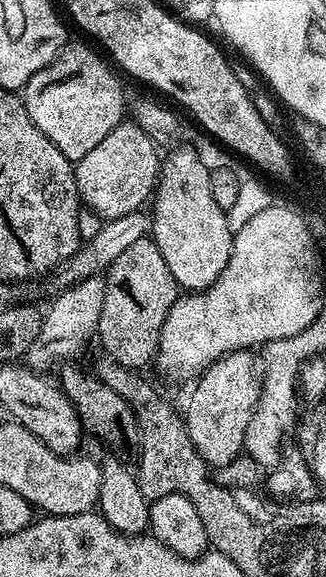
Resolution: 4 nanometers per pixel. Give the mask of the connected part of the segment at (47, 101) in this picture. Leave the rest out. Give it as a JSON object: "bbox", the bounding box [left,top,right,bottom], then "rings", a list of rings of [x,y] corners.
{"bbox":[21,42,128,162],"rings":[[[70,42],[47,68],[32,74],[26,87],[21,89],[28,118],[72,162],[84,158],[88,150],[104,142],[115,126],[123,123],[122,111],[125,108],[127,111],[128,100],[126,104],[122,84],[114,77],[115,69],[107,64],[88,45]]]}

